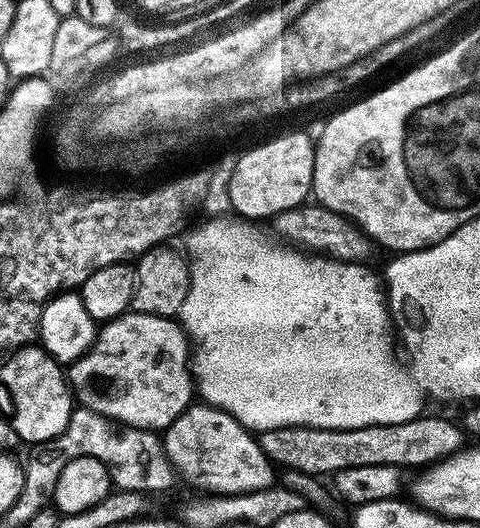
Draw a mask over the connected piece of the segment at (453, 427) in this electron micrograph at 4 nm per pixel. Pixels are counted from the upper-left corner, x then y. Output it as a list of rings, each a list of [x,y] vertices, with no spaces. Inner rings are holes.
[[[427,414],[412,421],[404,421],[400,425],[372,425],[360,429],[324,429],[323,427],[277,427],[267,431],[257,432],[256,438],[260,449],[270,462],[287,471],[299,471],[305,475],[319,477],[331,476],[340,469],[351,468],[352,465],[392,465],[399,469],[414,467],[425,469],[431,463],[438,463],[449,455],[463,450],[462,435],[464,431],[457,422],[450,419],[441,419],[438,415]]]

